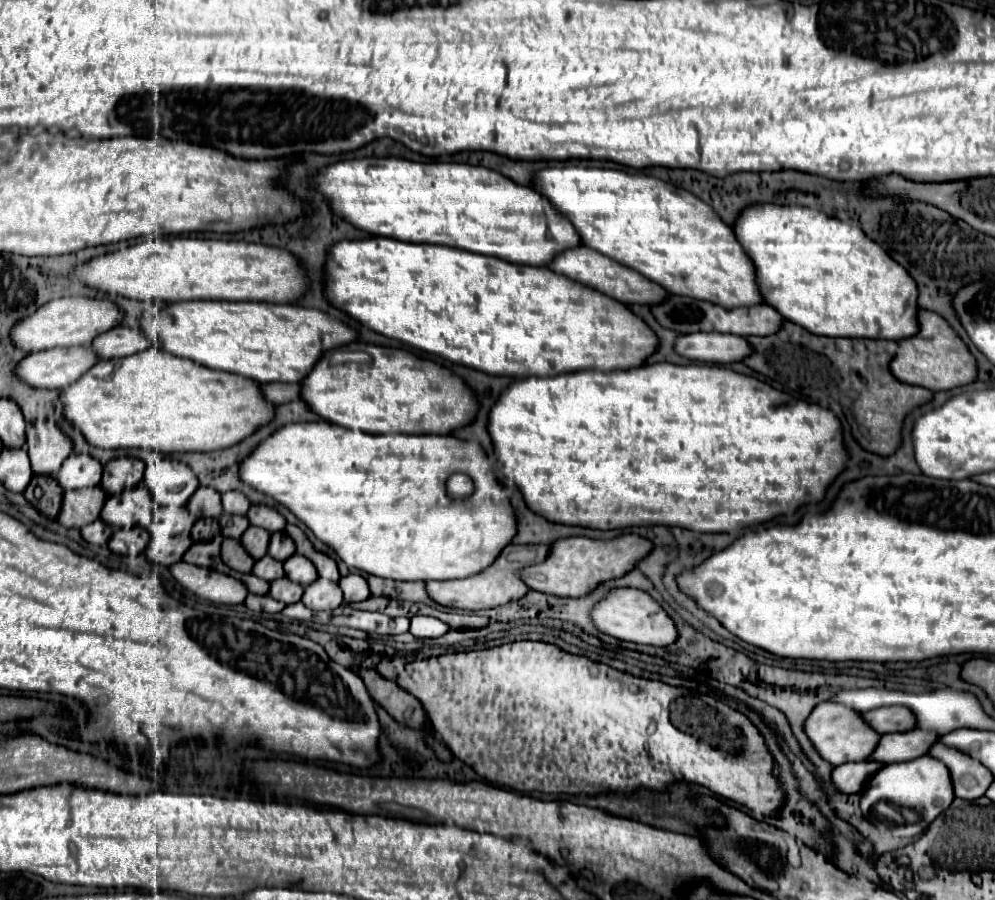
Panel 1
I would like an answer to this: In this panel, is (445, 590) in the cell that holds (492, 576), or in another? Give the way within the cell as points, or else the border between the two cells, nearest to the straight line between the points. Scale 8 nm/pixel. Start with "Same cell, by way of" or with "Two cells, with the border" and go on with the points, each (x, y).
Same cell, by way of (469, 594)

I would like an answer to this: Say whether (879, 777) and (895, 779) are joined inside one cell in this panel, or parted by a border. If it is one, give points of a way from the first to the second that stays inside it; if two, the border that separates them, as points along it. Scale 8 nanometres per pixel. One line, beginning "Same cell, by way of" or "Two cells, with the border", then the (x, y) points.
Same cell, by way of (887, 777)

